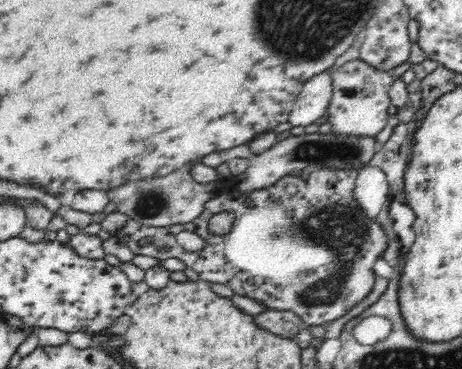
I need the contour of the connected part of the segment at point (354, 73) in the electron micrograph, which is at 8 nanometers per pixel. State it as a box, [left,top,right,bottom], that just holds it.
[327,59,396,135]

